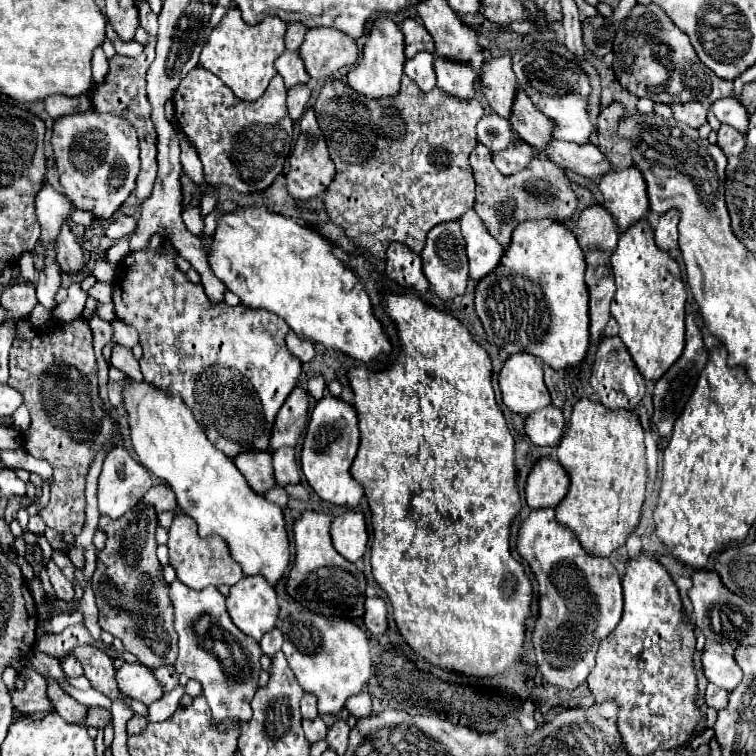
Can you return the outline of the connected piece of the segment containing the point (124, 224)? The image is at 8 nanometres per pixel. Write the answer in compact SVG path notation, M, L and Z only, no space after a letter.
M120 215L106 229L106 237L122 239L122 237L130 237L134 231L136 231L136 219L132 215Z

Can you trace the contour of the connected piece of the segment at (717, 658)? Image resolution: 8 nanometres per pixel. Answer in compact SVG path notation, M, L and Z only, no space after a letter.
M708 641L704 647L702 667L704 667L708 681L726 689L726 691L734 691L744 677L734 655L726 653L720 645L716 645L712 641Z

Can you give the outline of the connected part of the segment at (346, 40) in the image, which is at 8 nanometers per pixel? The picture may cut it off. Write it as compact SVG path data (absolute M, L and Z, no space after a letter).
M314 27L300 45L306 71L314 81L322 81L342 67L358 63L358 45L346 33L328 27Z

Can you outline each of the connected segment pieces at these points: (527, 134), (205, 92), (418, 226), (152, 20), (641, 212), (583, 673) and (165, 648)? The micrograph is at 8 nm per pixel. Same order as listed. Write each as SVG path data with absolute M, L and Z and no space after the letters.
M520 89L520 93L516 95L516 105L514 105L514 113L510 119L512 129L526 141L530 143L538 153L544 153L546 145L554 139L552 131L554 131L554 121L544 117L544 113L540 113L534 103L530 101L530 97Z
M204 67L192 69L174 91L176 121L194 143L204 165L206 181L212 185L228 185L240 193L266 189L280 175L292 145L292 119L286 107L288 89L284 79L276 75L266 95L258 101L238 99L214 73Z
M404 75L402 79L402 89L400 89L400 95L398 97L382 97L382 99L368 99L360 93L356 93L350 85L346 85L344 81L336 79L336 81L330 81L322 87L320 95L318 95L318 101L314 105L314 111L316 111L316 119L318 119L318 125L326 137L326 143L328 143L328 149L330 149L330 157L336 165L336 175L334 175L334 181L328 185L326 189L326 195L324 195L324 205L326 205L326 213L330 217L332 223L336 223L338 227L344 229L344 233L358 245L358 247L364 247L368 249L376 259L384 259L386 257L386 249L390 243L398 241L398 243L404 243L406 247L410 247L414 253L422 253L424 245L426 245L426 235L428 231L438 225L438 223L444 223L444 221L454 221L454 219L460 219L460 215L464 215L466 211L470 211L474 207L474 175L472 175L472 167L470 167L470 153L472 149L476 147L476 123L480 121L480 117L486 113L484 105L478 101L478 99L472 99L472 101L464 101L464 99L458 99L458 97L452 97L452 95L446 95L442 89L432 89L430 93L422 93L418 89L418 85L408 79Z
M146 1L138 3L138 15L140 15L140 25L150 33L150 41L146 43L146 49L140 57L122 57L122 55L114 55L110 59L110 71L106 75L104 85L96 87L92 91L92 103L96 111L104 111L110 115L118 115L124 117L126 121L130 121L130 125L136 129L138 133L138 141L140 141L140 173L136 179L136 197L138 201L144 201L150 193L152 193L152 185L154 185L154 177L156 177L156 131L154 125L150 121L150 105L146 99L146 71L150 67L150 63L154 61L154 43L156 43L156 29L158 29L158 15L152 13L150 5Z
M636 167L606 173L600 181L600 191L604 195L606 209L614 215L622 233L630 225L646 219L650 213L646 181Z
M538 509L530 513L518 533L518 553L530 563L540 591L540 617L536 619L532 633L538 667L548 683L562 689L576 689L590 675L600 641L616 629L622 617L622 583L618 571L608 557L590 557L576 539L576 533L556 521L554 509Z
M140 501L120 519L100 517L98 527L108 533L106 547L98 551L98 567L92 577L100 627L122 639L126 651L134 653L146 667L174 663L178 655L178 633L174 629L174 607L168 597L170 585L164 581L162 565L156 557L156 509Z

